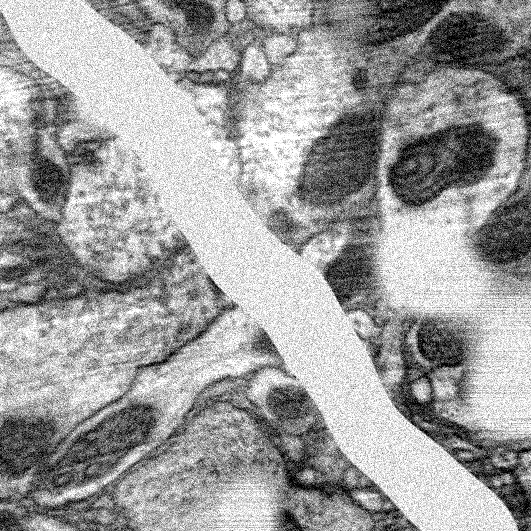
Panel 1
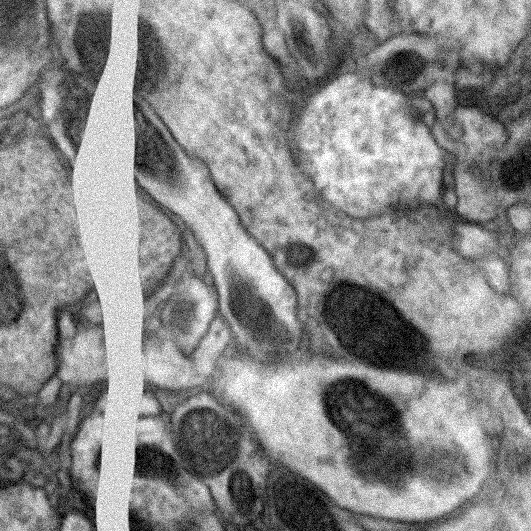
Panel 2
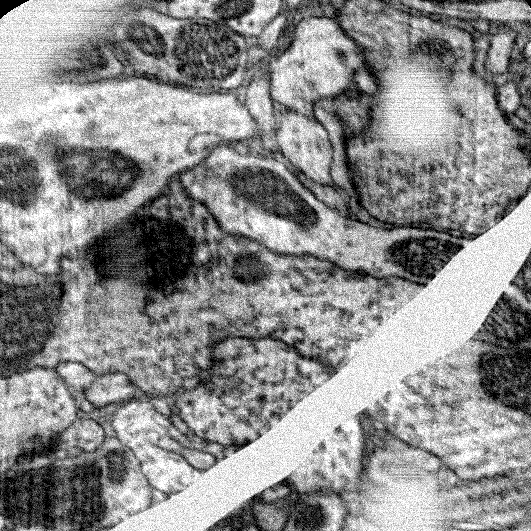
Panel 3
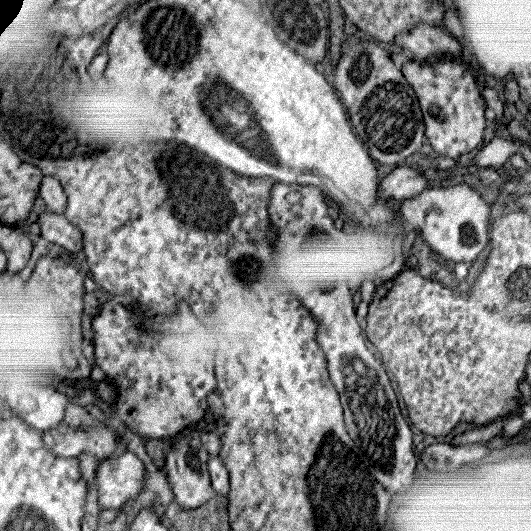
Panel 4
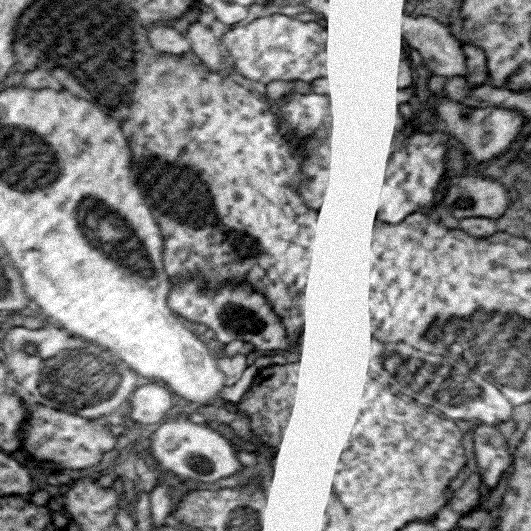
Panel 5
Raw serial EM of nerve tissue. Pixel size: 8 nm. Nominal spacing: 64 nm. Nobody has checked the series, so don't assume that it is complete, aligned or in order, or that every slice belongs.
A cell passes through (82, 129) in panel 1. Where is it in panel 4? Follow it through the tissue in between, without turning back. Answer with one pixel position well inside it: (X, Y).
(76, 417)

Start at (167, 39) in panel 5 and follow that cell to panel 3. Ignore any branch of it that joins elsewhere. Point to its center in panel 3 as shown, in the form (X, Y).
(74, 373)

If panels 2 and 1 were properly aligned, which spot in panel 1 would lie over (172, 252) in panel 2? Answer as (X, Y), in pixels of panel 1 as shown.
(230, 408)

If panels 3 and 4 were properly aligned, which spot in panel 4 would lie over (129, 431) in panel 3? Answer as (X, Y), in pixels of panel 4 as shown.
(47, 282)

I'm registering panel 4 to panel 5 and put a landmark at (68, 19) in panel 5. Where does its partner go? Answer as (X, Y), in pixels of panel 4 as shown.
(31, 100)

